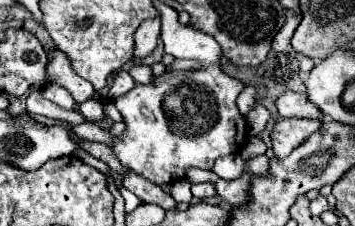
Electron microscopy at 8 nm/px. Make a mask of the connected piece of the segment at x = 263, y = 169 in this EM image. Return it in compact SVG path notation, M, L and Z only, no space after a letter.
M257 155L247 161L247 169L254 175L267 175L269 170L269 159L267 155Z

